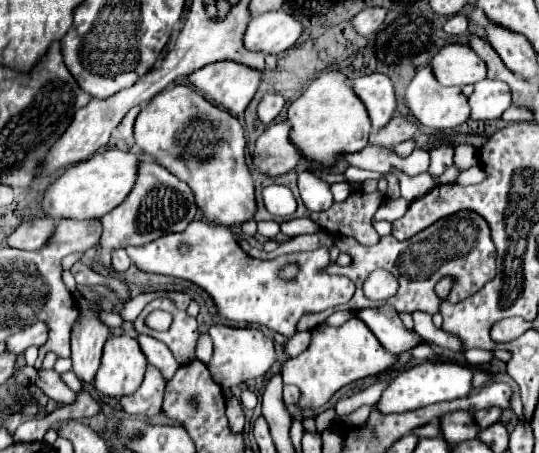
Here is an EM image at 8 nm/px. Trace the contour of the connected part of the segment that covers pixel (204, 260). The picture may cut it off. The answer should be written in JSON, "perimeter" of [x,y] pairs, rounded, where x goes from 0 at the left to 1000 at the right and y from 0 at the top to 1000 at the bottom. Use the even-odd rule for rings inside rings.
{"perimeter":[[[360,486],[341,512],[297,521],[278,539],[237,543],[234,556],[245,583],[263,600],[338,614],[386,645],[408,702],[430,711],[471,711],[494,720],[497,728],[519,733],[531,746],[549,733],[549,711],[560,693],[597,689],[605,680],[642,671],[657,649],[657,631],[642,609],[612,609],[601,600],[612,583],[609,547],[542,556],[508,574],[475,574],[442,543],[427,503],[393,499],[378,486]],[[338,539],[349,543],[345,561],[334,556]],[[538,574],[557,583],[557,600],[549,618],[527,623],[516,614],[516,596]]]}

